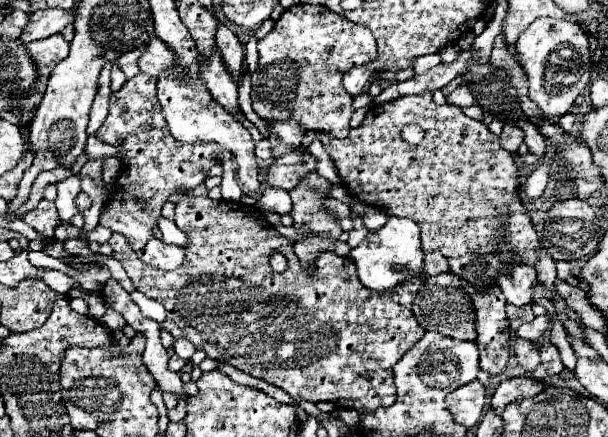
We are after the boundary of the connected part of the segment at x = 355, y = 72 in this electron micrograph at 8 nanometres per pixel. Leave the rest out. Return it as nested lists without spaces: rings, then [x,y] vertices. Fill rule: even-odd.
[[[355,67],[351,71],[345,73],[343,77],[343,87],[351,93],[351,95],[359,95],[363,93],[363,87],[367,85],[371,73],[367,73],[367,67]]]

